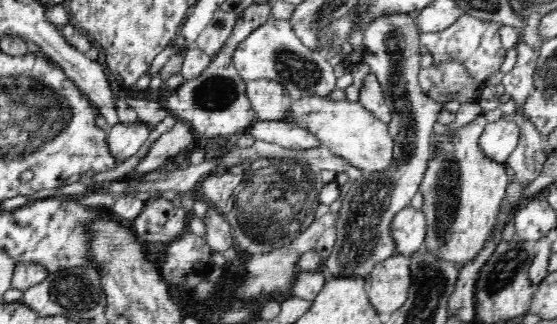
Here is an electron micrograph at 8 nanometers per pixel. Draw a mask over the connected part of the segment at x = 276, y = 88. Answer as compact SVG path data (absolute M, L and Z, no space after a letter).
M250 80L246 82L246 92L258 120L287 120L293 99L283 84L275 80Z

